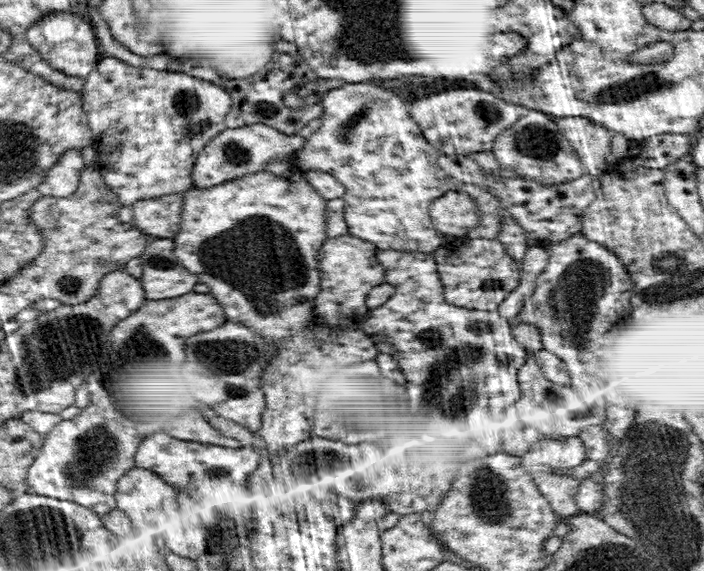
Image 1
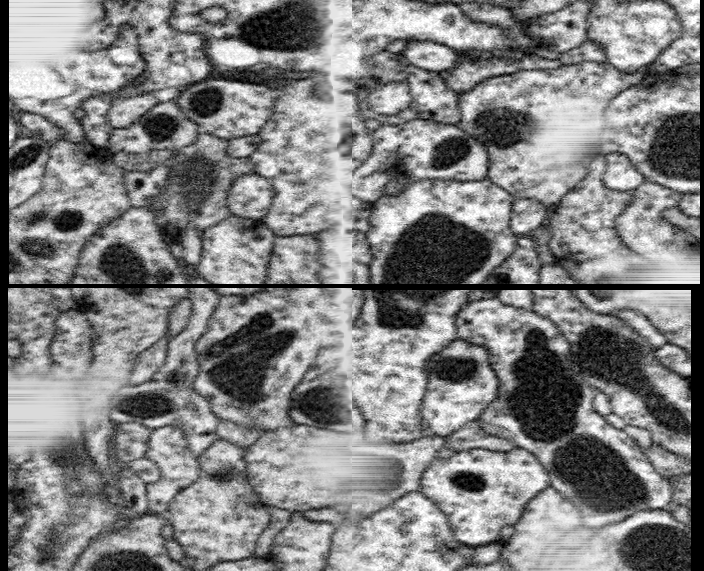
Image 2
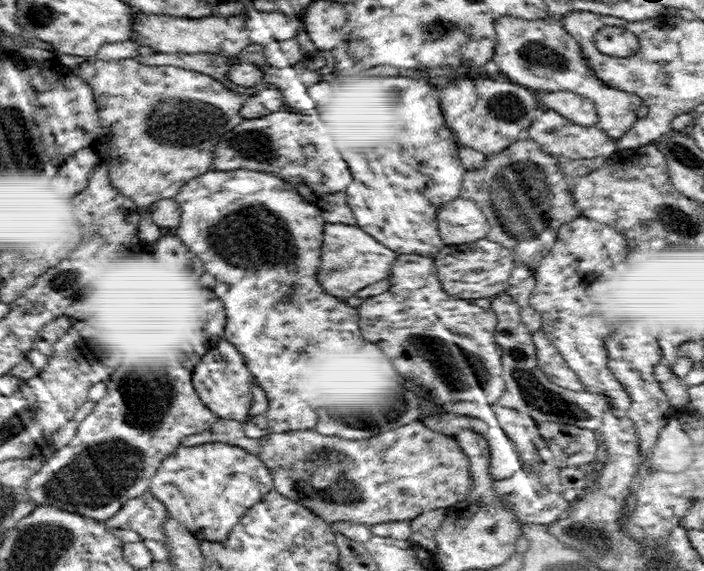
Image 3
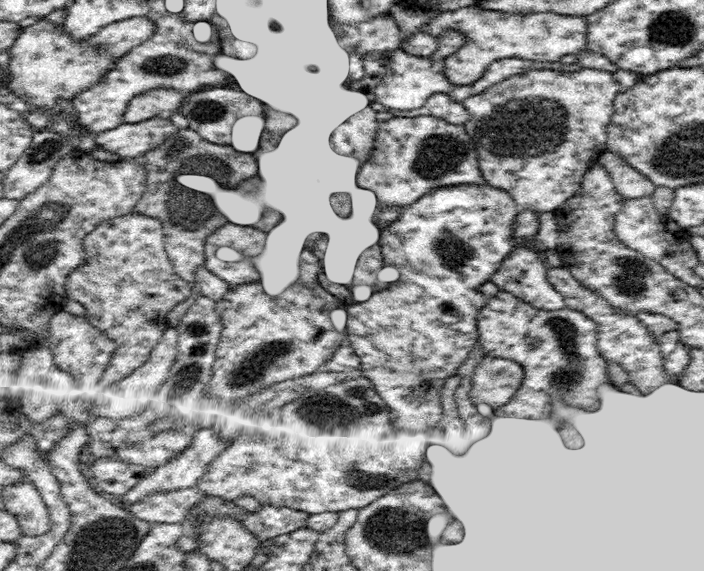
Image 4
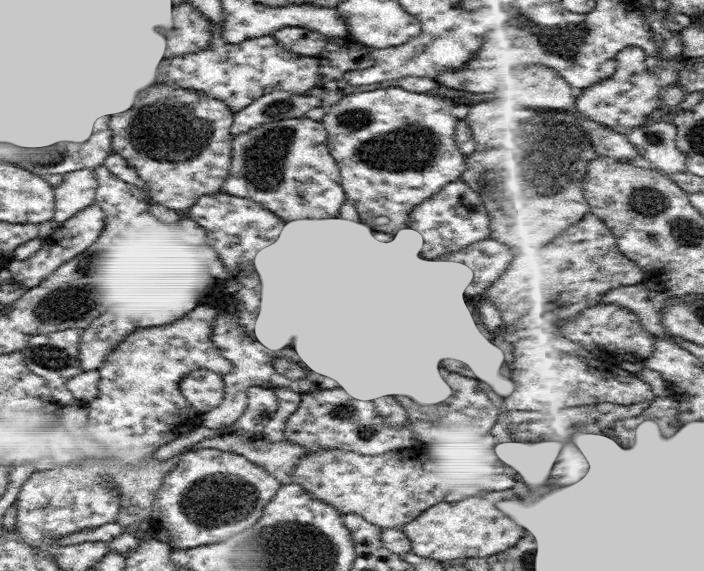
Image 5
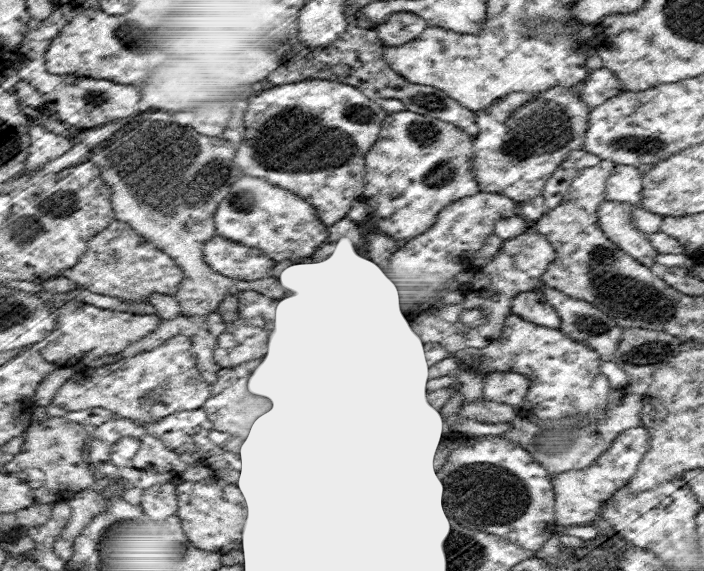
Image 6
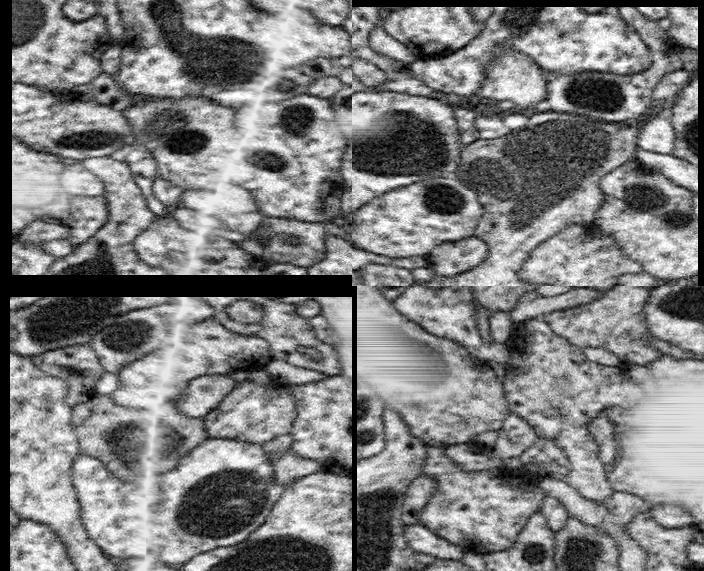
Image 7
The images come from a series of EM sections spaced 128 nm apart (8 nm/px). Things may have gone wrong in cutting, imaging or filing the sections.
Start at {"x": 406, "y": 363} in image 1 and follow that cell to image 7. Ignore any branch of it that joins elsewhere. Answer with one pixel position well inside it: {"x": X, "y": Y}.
{"x": 453, "y": 313}

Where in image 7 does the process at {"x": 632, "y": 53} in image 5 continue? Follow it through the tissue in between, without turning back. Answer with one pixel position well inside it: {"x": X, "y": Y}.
{"x": 613, "y": 98}

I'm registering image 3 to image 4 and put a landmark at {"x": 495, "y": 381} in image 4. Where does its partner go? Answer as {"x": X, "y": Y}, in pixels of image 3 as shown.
{"x": 212, "y": 384}

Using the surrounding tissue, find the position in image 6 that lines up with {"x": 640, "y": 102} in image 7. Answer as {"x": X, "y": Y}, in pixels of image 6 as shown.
{"x": 62, "y": 106}

